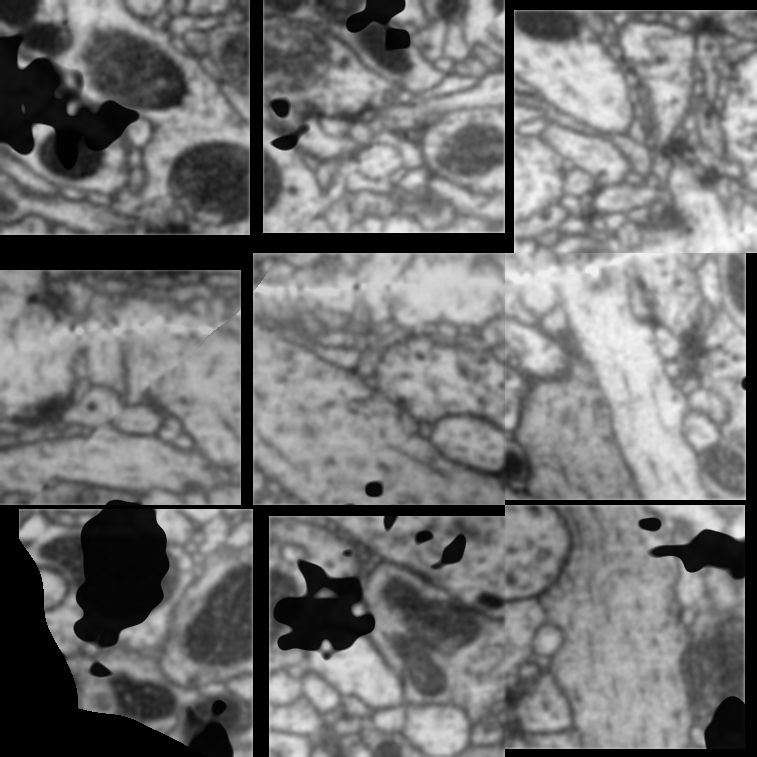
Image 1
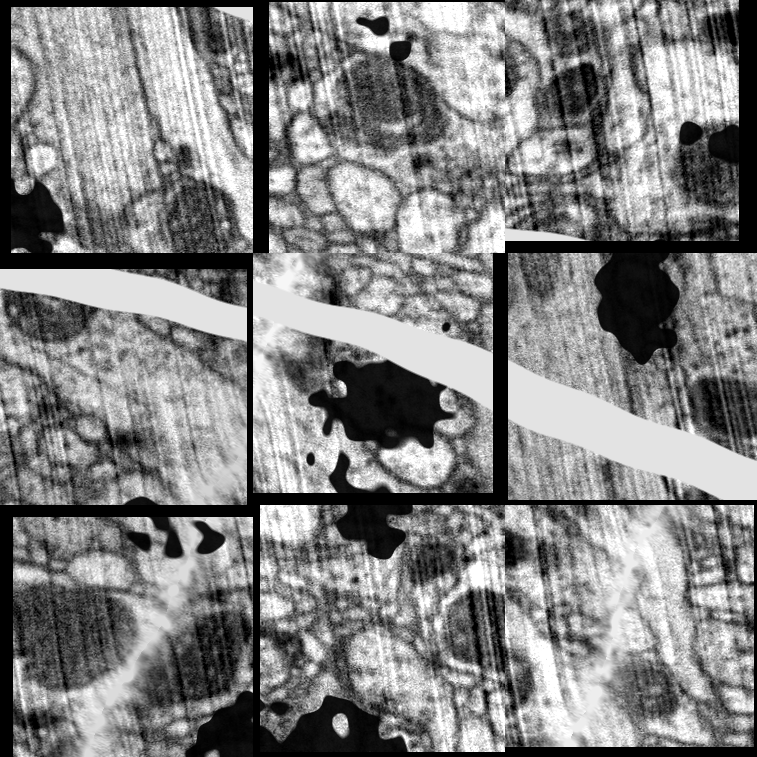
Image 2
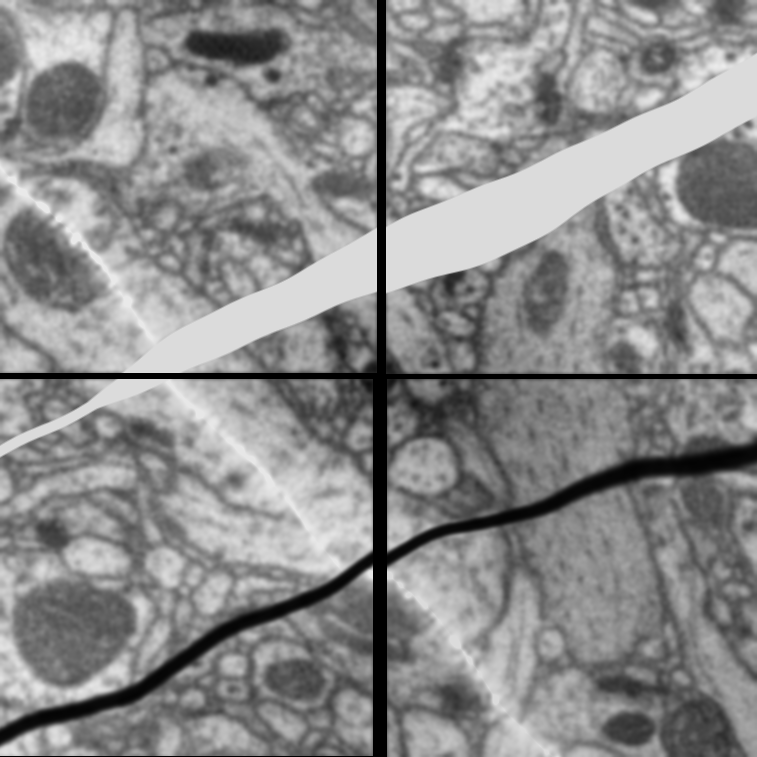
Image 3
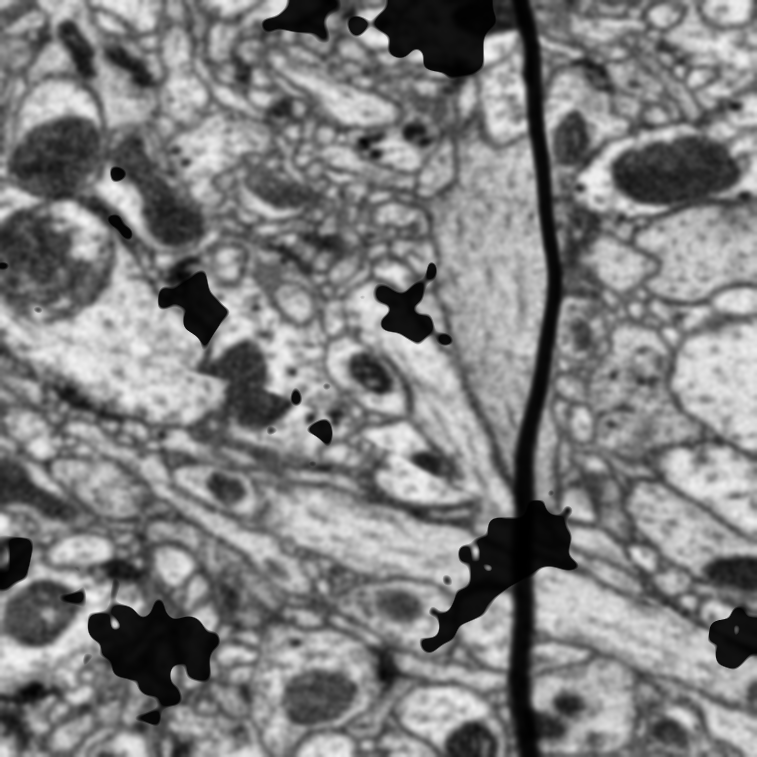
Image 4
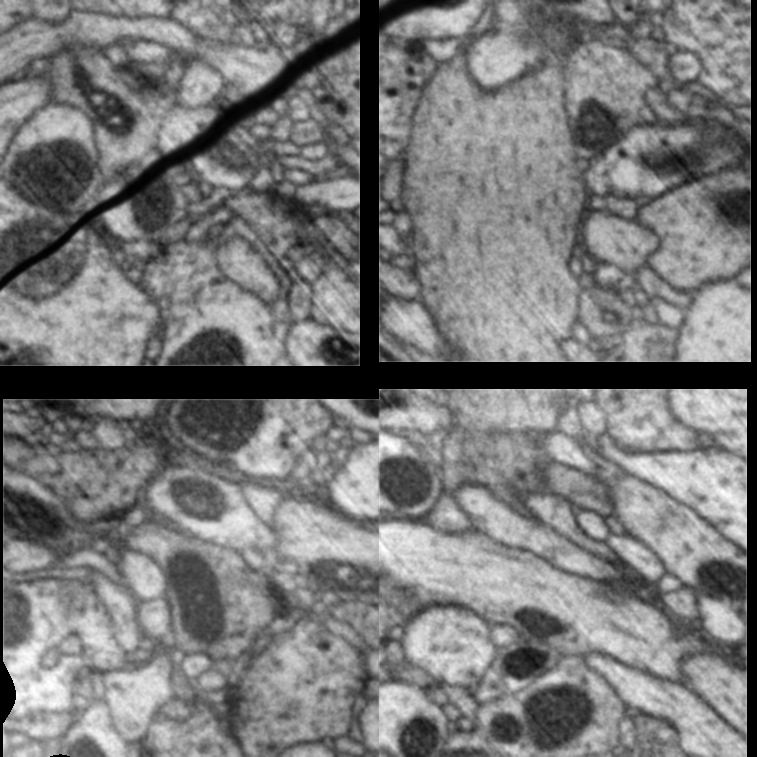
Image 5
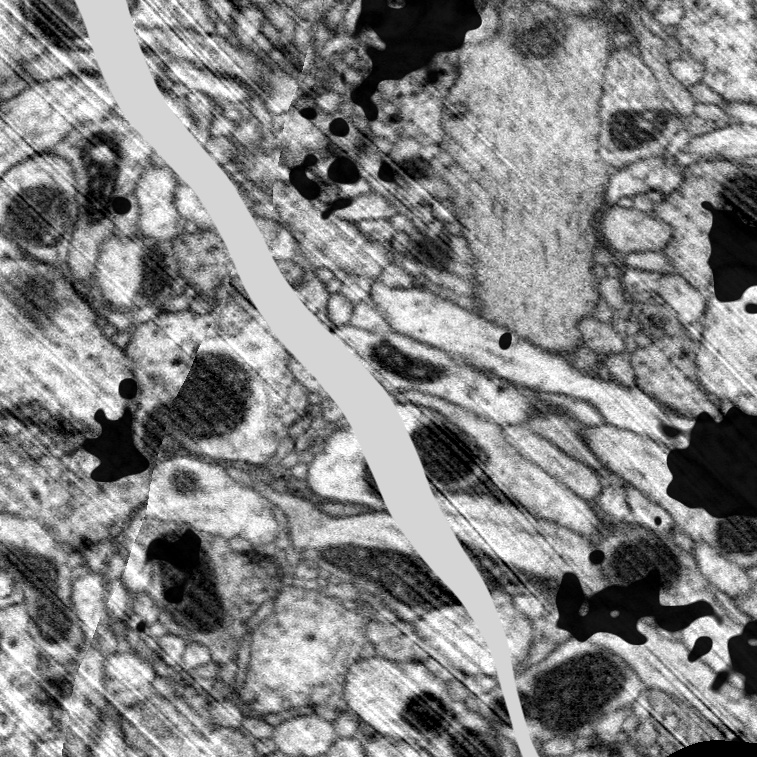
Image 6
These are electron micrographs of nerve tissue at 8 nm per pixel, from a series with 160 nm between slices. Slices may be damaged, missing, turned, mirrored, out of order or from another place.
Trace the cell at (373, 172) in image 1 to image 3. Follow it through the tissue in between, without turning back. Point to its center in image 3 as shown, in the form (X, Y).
(356, 137)

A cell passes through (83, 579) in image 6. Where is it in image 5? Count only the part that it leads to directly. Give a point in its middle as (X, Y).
(122, 608)

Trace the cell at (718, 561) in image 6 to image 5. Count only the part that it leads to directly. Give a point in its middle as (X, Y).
(720, 619)

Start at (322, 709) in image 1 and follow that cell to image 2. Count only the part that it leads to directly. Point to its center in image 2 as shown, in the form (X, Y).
(278, 179)

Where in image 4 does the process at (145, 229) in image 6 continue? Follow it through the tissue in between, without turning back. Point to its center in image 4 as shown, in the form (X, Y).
(183, 96)

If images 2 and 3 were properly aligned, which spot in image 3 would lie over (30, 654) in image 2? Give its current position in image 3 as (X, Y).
(47, 642)

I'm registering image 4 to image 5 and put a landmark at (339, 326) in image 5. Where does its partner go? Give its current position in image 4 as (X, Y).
(365, 347)

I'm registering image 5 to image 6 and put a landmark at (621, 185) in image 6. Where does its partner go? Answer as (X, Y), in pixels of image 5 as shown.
(589, 183)

